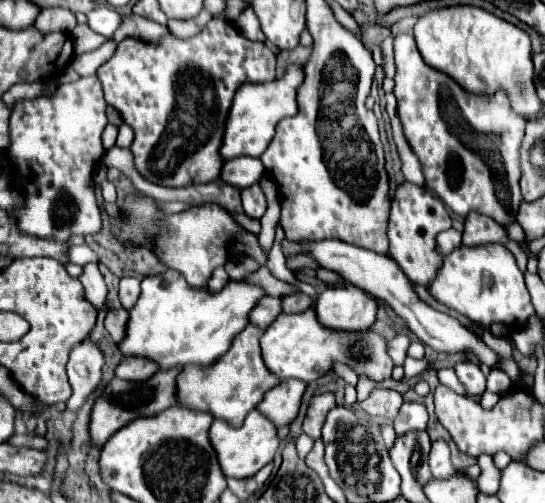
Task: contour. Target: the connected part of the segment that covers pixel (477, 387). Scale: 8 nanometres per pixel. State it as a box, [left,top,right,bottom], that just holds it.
[455,361,485,395]

